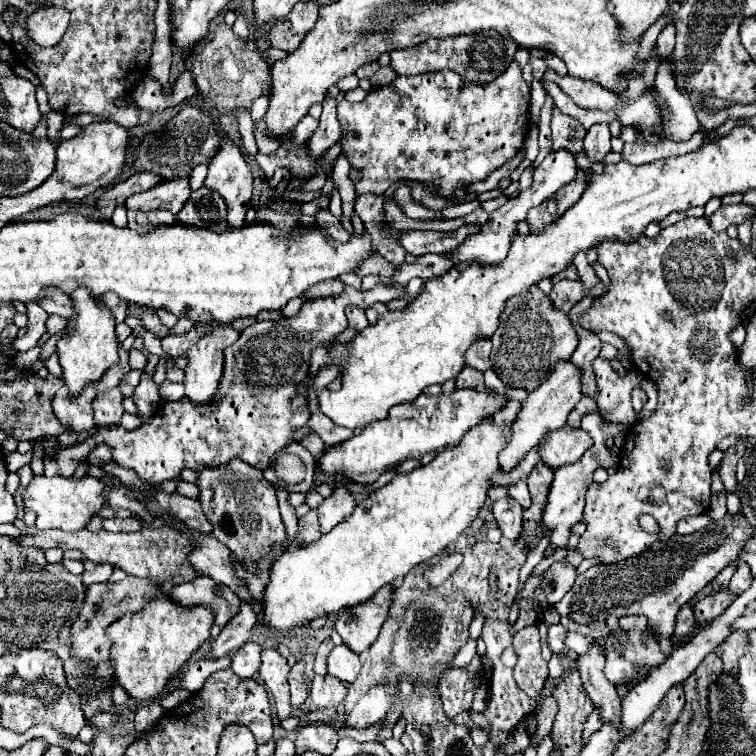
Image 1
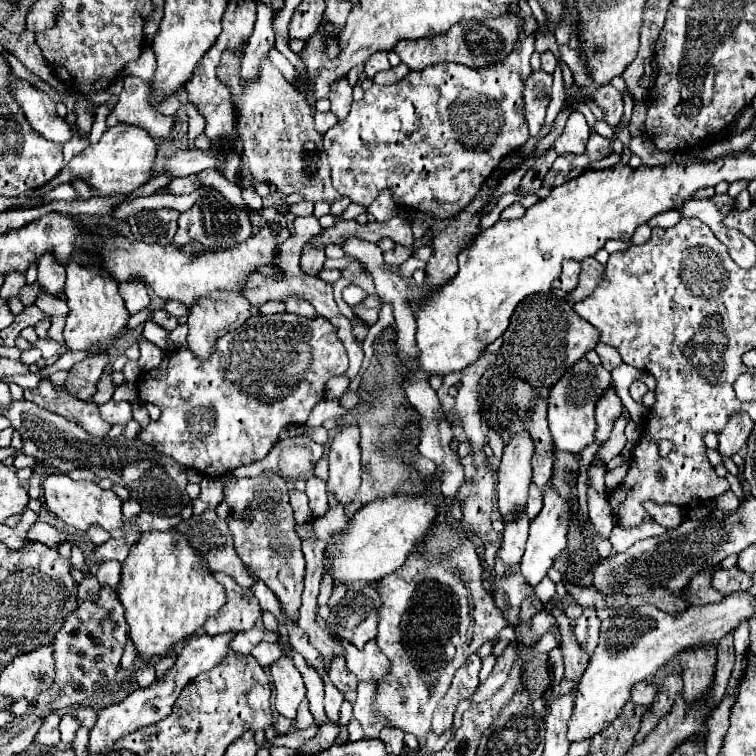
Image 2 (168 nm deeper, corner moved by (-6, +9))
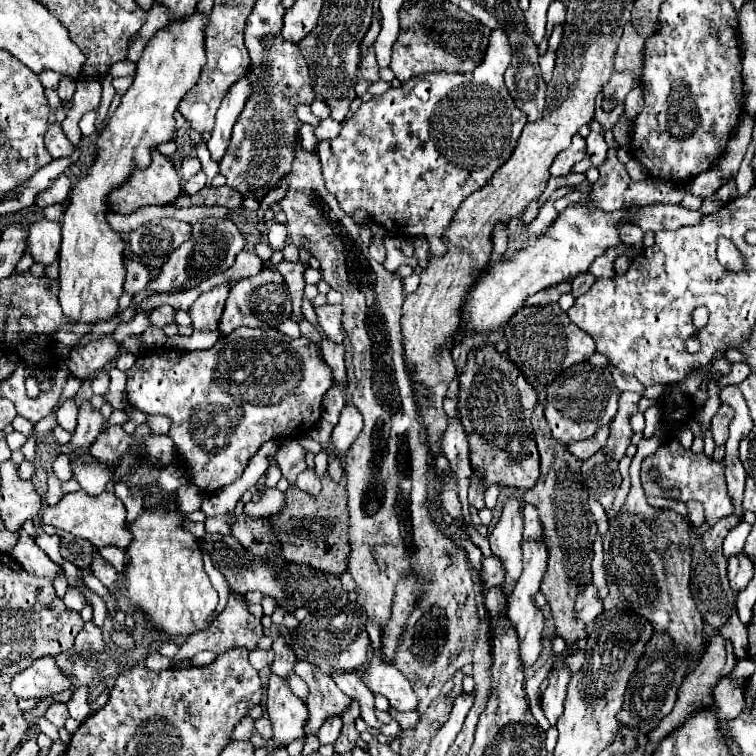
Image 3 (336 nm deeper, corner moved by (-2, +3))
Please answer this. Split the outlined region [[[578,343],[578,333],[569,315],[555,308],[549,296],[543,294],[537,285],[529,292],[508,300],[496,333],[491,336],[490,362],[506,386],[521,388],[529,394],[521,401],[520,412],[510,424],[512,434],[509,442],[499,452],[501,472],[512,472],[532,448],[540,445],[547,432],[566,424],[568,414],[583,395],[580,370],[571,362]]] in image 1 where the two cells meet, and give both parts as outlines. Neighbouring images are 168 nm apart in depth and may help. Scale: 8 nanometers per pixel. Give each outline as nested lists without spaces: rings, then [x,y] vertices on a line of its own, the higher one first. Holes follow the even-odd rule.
[[[537,285],[508,300],[500,324],[491,336],[492,369],[506,386],[533,392],[550,378],[557,362],[571,361],[579,339],[569,315],[555,308]]]
[[[571,361],[557,362],[550,378],[535,388],[533,392],[529,392],[528,398],[521,401],[520,412],[518,412],[514,422],[510,424],[512,427],[510,440],[499,452],[498,462],[501,472],[512,472],[532,448],[540,445],[540,441],[547,432],[566,424],[568,414],[573,411],[582,395],[580,370]]]

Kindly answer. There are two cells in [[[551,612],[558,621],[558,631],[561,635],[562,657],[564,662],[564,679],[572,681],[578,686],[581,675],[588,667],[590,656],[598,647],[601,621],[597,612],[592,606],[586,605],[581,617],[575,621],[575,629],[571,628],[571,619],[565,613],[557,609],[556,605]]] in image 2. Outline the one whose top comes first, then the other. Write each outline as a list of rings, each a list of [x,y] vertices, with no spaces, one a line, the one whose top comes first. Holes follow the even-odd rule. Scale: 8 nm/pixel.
[[[556,605],[551,608],[551,612],[558,621],[558,631],[561,635],[562,645],[560,645],[560,651],[562,651],[562,657],[564,662],[564,679],[572,681],[578,686],[580,683],[581,675],[584,674],[588,667],[590,656],[585,654],[582,647],[577,643],[577,639],[571,628],[571,619],[566,617],[565,613],[557,609]]]
[[[586,605],[583,615],[575,620],[576,626],[573,629],[577,643],[588,656],[594,654],[594,650],[598,647],[601,621],[597,612],[592,606]]]

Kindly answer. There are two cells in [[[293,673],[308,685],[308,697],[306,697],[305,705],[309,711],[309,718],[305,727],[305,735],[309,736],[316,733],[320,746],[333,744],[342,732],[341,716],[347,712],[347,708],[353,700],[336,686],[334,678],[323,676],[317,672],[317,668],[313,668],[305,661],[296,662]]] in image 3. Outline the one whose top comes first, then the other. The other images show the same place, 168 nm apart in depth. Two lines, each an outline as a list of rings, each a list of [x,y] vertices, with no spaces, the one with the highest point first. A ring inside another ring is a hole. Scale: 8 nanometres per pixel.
[[[305,661],[296,662],[293,673],[308,685],[308,697],[305,701],[309,711],[305,727],[306,736],[320,732],[322,724],[328,718],[341,717],[347,712],[353,700],[336,686],[334,678],[323,676],[317,672],[317,668]]]
[[[334,716],[328,718],[325,723],[322,724],[320,732],[317,733],[320,746],[333,744],[338,740],[338,737],[342,732],[342,726],[343,723],[341,721],[341,717]]]

